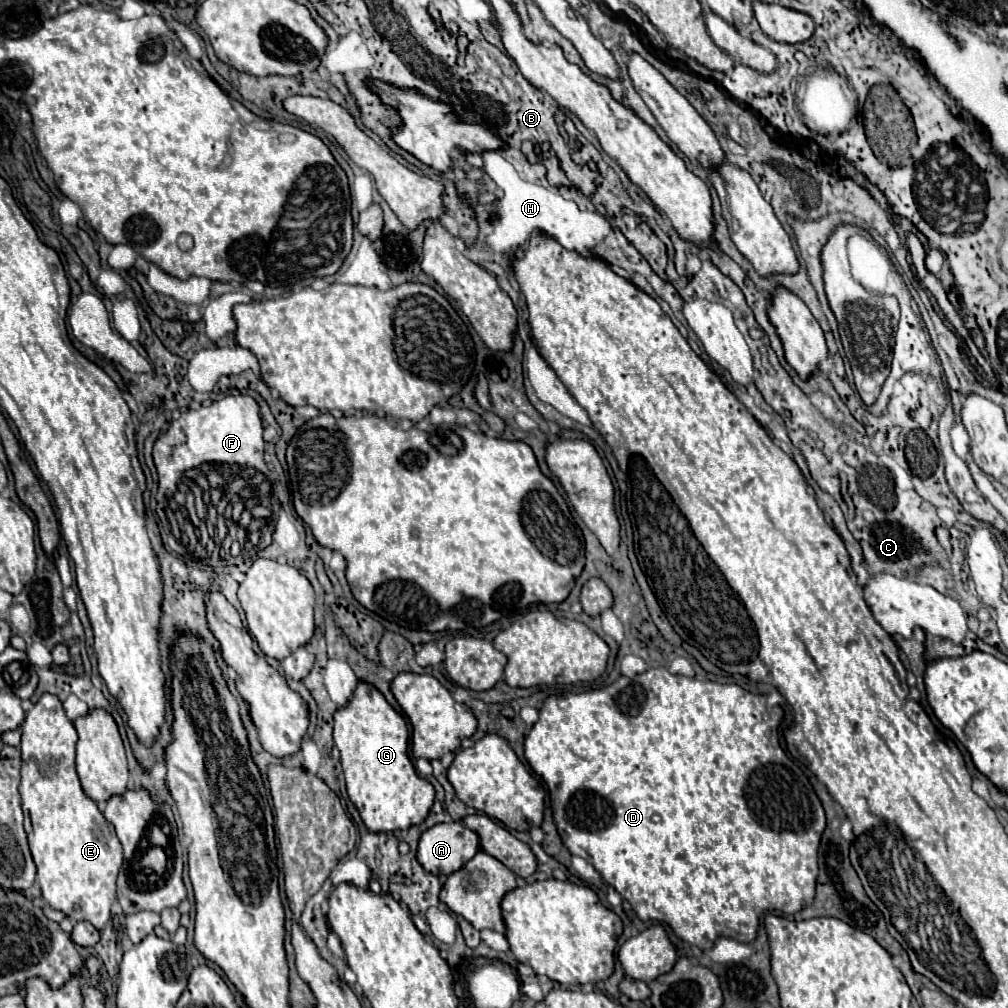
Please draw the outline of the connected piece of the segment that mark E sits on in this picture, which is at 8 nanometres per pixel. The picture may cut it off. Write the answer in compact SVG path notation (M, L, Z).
M42 694L42 698L34 704L34 708L26 714L26 720L22 722L20 796L22 796L22 810L31 820L29 828L32 833L27 833L27 837L38 870L36 878L42 888L42 898L50 908L64 912L72 920L86 920L96 930L102 930L112 916L110 908L116 900L116 876L122 866L122 846L116 838L114 826L106 822L96 802L92 802L80 786L74 768L76 740L78 740L76 728L66 718L62 702L54 694Z

